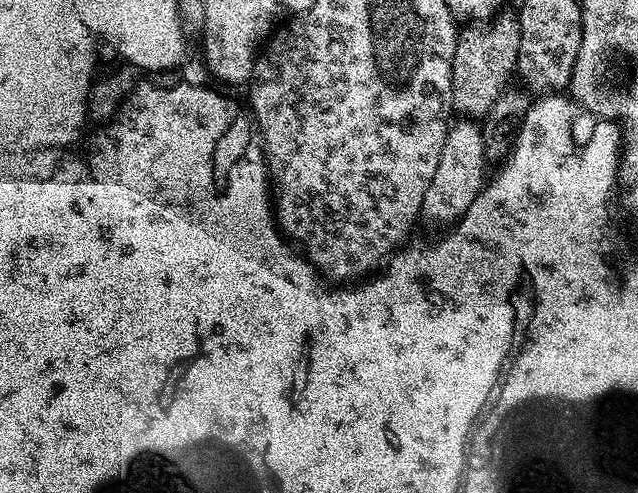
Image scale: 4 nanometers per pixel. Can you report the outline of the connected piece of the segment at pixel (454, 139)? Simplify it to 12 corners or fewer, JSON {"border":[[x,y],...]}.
{"border":[[449,125],[421,216],[456,224],[487,183],[482,125]]}

